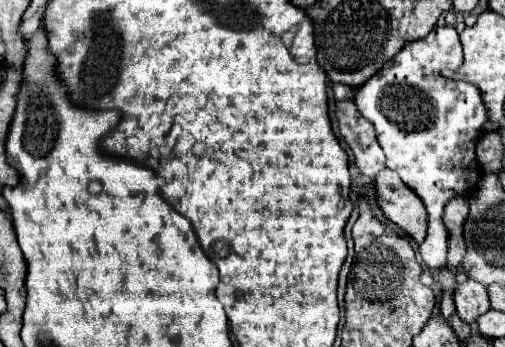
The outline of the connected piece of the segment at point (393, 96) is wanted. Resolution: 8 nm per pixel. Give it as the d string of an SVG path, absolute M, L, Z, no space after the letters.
M437 25L427 37L405 43L405 47L393 59L389 59L369 81L365 81L365 85L357 87L353 99L359 113L375 127L377 141L387 157L385 165L395 171L427 207L427 237L419 245L419 253L431 269L439 269L447 261L447 229L441 219L447 201L459 193L465 193L467 189L471 191L481 177L475 161L475 143L481 137L481 127L487 123L487 109L481 101L481 93L475 85L445 79L441 75L441 69L457 69L461 61L463 53L455 27Z

